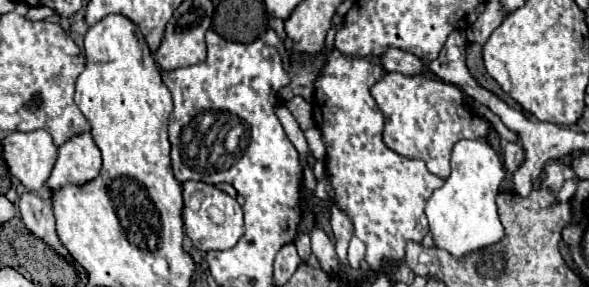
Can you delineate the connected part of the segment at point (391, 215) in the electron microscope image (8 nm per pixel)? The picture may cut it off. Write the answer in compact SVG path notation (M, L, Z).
M330 49L314 81L314 123L326 145L326 175L334 187L334 203L354 223L354 235L364 241L366 263L374 271L400 265L408 241L424 239L428 233L424 205L444 185L444 179L432 175L424 161L402 157L384 145L384 115L370 95L370 87L382 75L384 69L374 61L344 57Z

